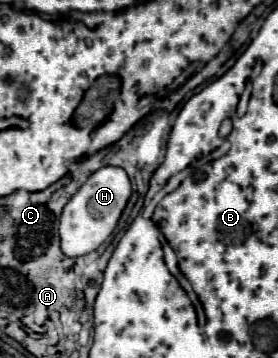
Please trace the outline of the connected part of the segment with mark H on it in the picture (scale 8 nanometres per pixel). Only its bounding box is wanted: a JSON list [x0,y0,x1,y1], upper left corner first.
[59,166,131,258]

